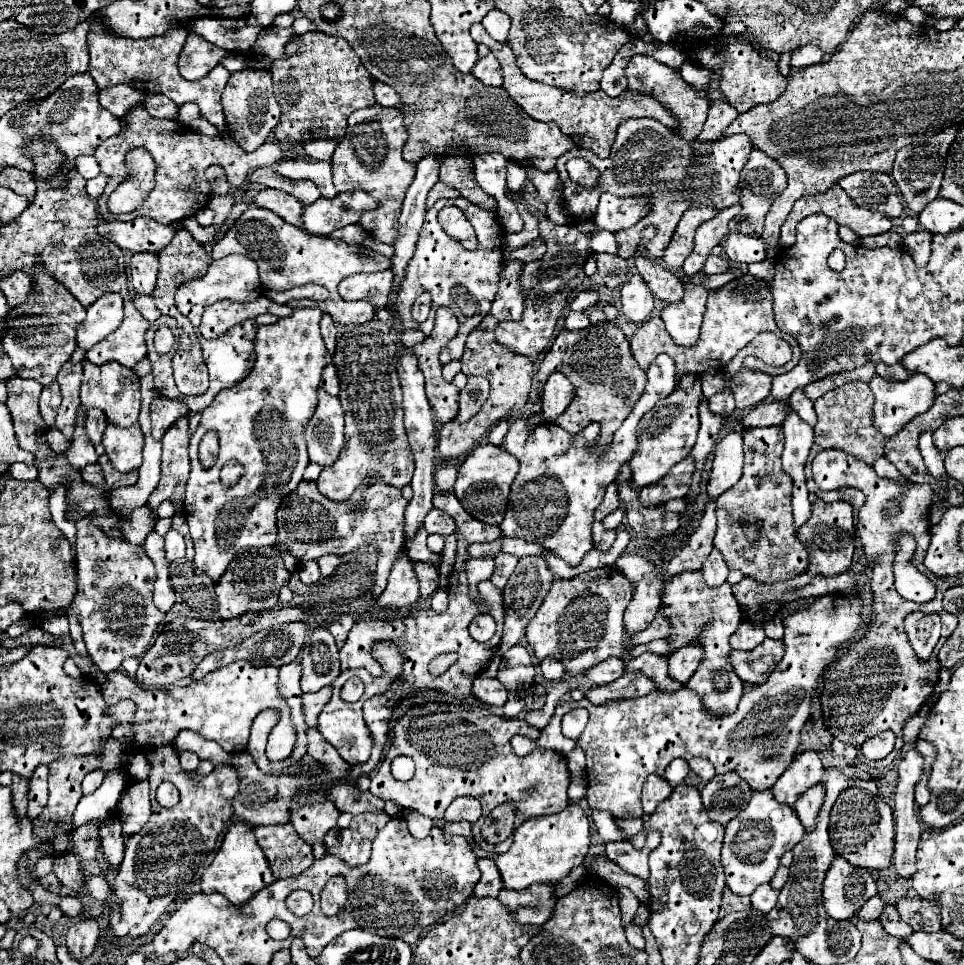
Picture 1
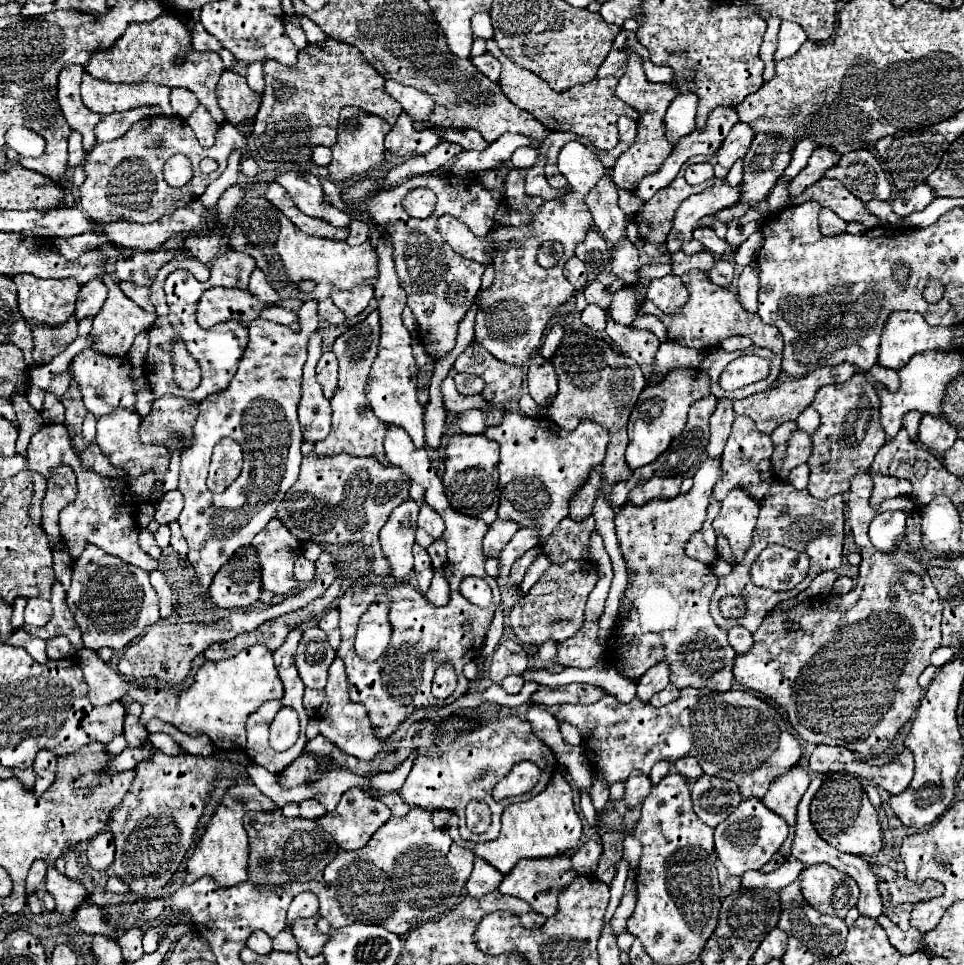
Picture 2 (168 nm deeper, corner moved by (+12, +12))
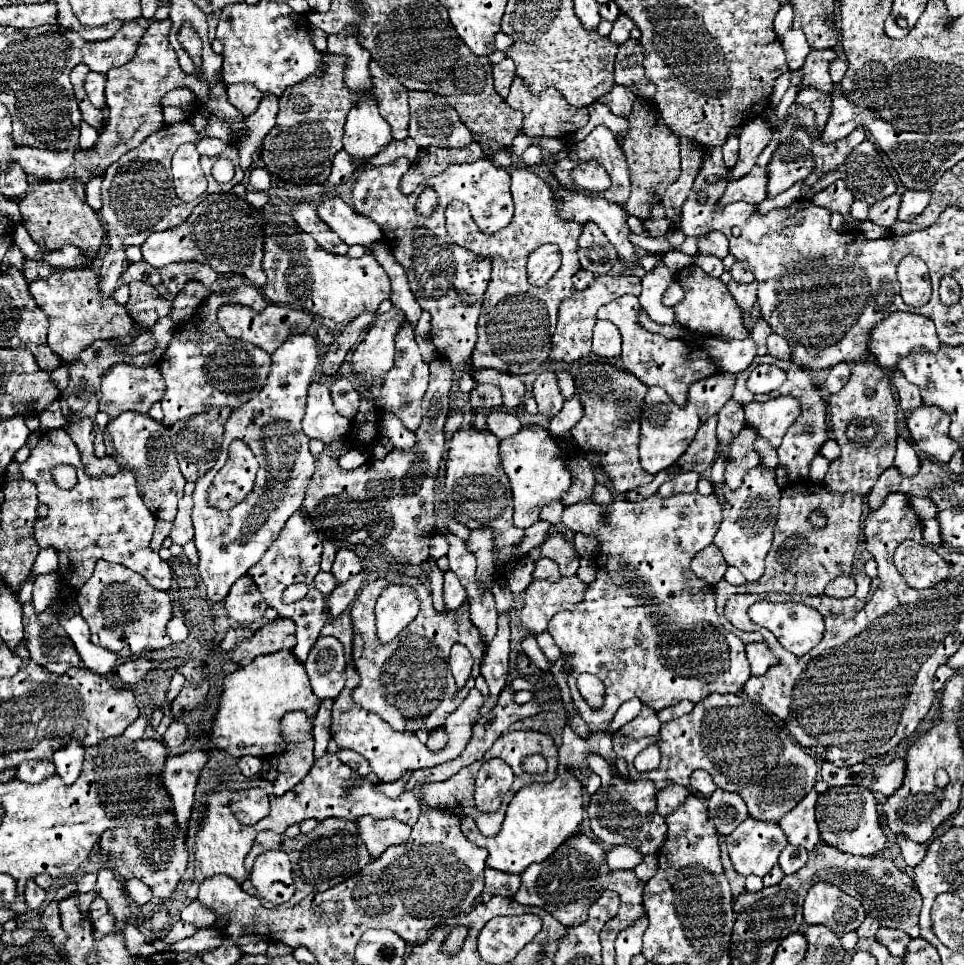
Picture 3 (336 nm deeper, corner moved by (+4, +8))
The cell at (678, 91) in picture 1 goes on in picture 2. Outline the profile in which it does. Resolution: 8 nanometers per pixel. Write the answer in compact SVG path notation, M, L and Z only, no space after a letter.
M636 54L628 56L628 70L626 74L620 78L618 88L616 88L616 96L630 108L634 108L636 112L640 112L640 120L638 120L638 136L636 142L618 158L616 166L610 170L612 178L616 182L618 188L622 190L632 190L636 188L636 184L652 174L660 170L660 164L664 164L664 160L670 156L672 152L672 144L666 140L664 136L664 114L670 106L670 102L678 96L676 88L672 84L652 84L646 80L640 58Z

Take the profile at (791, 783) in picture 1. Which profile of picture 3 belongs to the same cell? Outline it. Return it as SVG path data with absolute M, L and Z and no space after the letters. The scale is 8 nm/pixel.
M808 792L788 814L782 816L778 822L784 830L786 838L794 846L802 846L806 850L812 850L820 842L820 832L814 820L814 804L816 804L818 792Z

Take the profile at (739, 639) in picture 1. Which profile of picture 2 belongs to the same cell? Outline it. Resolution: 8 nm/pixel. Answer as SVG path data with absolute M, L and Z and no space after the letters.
M734 626L734 628L728 630L728 642L732 644L732 648L734 648L738 654L748 652L748 650L752 648L752 644L754 644L752 634L750 634L746 628L742 628L742 626Z

